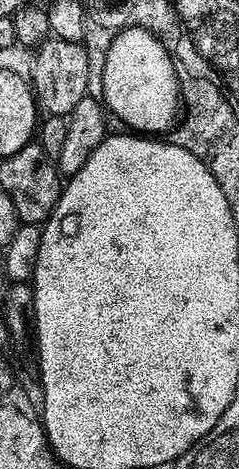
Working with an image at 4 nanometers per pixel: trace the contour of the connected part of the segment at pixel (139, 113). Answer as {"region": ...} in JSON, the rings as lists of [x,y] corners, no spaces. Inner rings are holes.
{"region":[[[130,26],[114,35],[107,47],[99,81],[106,109],[127,124],[128,129],[141,134],[158,134],[166,133],[176,123],[181,110],[181,91],[175,63],[151,31]]]}

